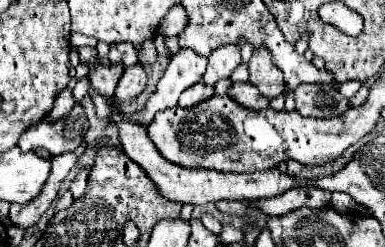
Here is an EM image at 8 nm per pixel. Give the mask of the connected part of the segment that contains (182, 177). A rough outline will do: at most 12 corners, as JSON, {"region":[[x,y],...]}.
{"region":[[111,98],[121,150],[165,200],[261,200],[293,186],[289,174],[223,174],[165,162],[147,128]]}

